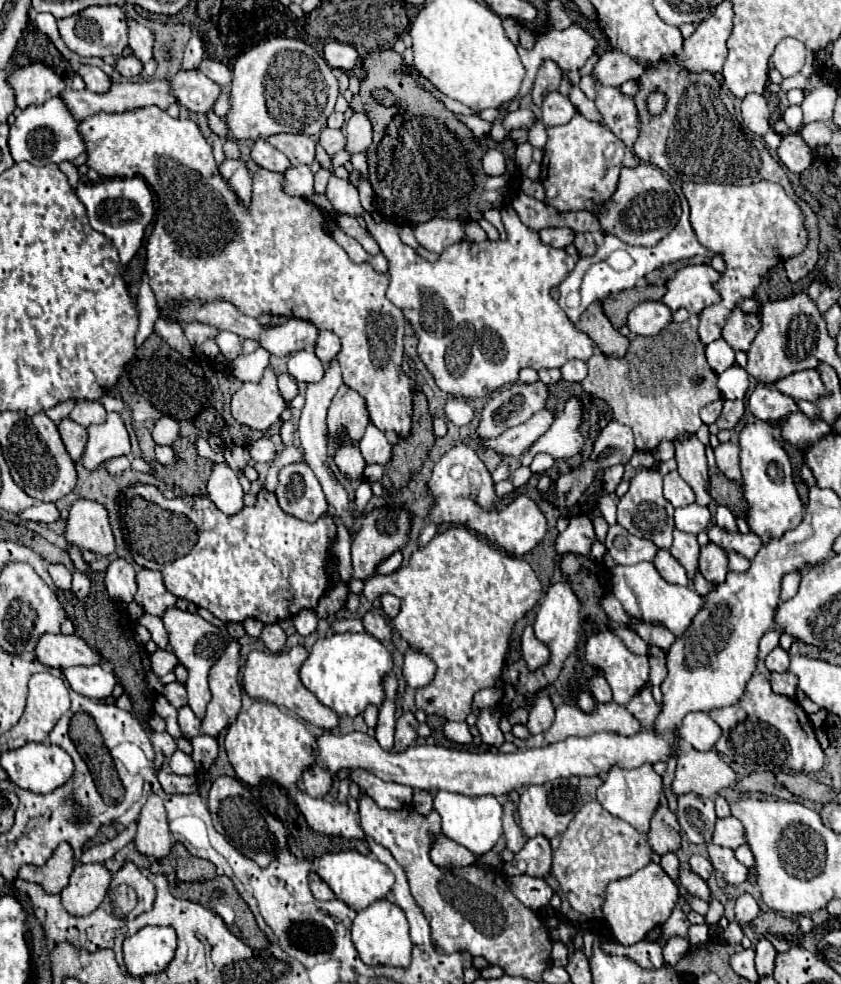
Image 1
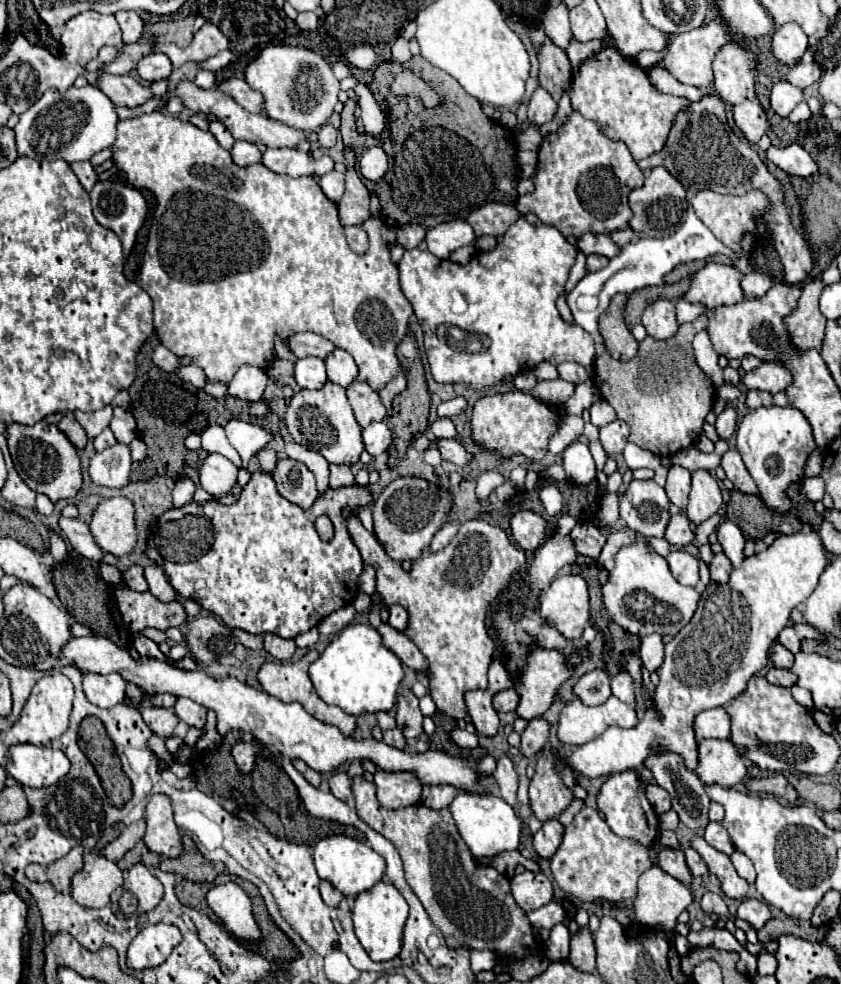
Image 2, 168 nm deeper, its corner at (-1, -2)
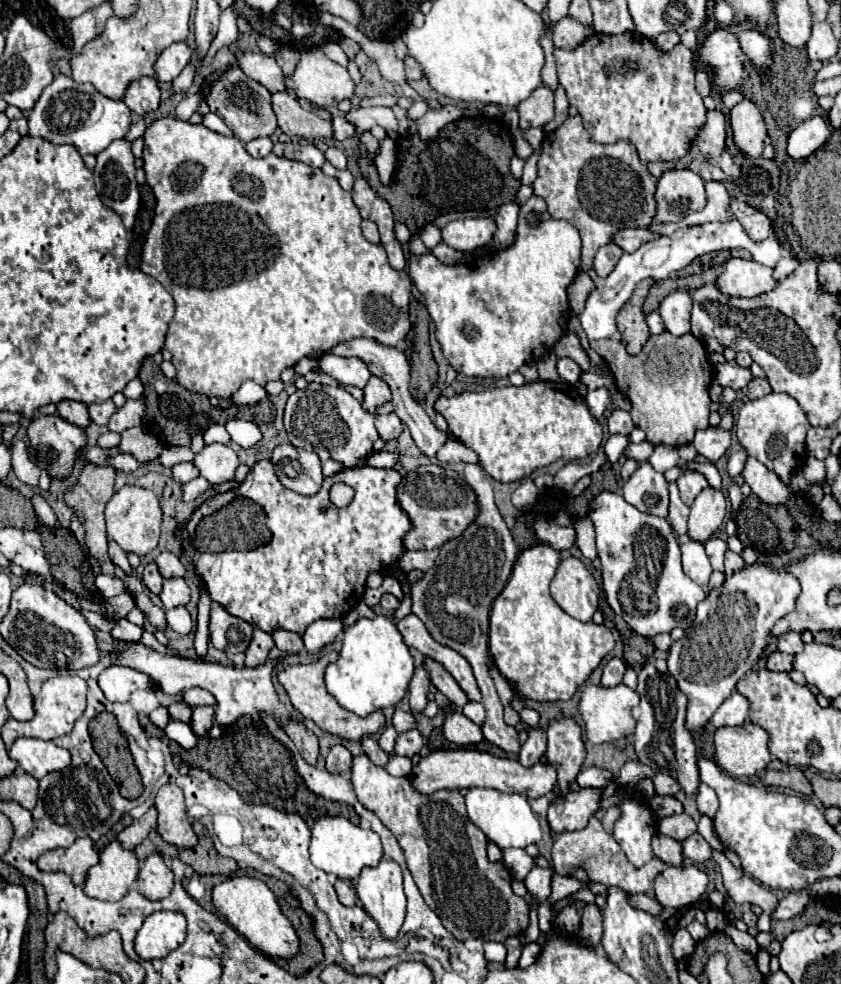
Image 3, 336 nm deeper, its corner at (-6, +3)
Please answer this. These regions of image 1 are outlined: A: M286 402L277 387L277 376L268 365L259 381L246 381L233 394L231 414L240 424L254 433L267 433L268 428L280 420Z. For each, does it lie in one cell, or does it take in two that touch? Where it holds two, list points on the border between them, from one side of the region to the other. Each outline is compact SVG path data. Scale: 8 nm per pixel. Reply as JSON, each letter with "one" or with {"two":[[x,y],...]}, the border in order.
{"A":"one"}

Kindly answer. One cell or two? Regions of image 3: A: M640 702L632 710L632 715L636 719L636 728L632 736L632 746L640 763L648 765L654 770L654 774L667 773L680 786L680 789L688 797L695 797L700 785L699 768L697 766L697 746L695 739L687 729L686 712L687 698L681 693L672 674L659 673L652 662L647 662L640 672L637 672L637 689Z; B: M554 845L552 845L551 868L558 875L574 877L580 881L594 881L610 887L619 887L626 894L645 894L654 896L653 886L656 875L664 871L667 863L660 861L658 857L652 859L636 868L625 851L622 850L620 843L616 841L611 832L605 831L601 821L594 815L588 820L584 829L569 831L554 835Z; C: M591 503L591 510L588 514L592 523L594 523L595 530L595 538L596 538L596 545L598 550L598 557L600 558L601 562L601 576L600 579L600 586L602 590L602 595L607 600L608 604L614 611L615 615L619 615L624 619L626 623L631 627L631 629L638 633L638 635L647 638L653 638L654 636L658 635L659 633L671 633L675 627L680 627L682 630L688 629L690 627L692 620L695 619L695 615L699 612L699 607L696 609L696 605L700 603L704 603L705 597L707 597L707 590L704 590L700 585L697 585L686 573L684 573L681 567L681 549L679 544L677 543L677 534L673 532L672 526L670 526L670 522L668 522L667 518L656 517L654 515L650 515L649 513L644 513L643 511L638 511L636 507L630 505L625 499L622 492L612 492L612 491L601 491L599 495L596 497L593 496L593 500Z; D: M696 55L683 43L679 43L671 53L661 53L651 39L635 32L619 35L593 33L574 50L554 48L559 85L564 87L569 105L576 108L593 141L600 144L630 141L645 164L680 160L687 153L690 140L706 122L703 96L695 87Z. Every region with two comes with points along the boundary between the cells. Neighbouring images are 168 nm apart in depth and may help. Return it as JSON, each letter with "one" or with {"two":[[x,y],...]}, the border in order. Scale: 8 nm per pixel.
{"A":"one","B":"one","C":"one","D":"one"}

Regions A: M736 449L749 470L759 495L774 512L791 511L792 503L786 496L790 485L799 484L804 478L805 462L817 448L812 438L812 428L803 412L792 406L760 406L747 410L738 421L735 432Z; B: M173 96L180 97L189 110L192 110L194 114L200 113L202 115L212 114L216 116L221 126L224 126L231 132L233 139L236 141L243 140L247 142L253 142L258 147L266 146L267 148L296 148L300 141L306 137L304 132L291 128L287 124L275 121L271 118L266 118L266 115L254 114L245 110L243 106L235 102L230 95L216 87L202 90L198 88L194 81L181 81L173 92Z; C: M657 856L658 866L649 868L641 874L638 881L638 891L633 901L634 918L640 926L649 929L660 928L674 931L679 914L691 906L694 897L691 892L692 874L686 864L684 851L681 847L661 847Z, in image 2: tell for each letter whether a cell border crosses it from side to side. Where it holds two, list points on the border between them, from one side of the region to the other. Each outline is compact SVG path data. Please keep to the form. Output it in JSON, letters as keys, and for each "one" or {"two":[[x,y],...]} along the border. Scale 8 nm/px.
{"A":"one","B":"one","C":{"two":[[658,867],[673,876],[688,885]]}}

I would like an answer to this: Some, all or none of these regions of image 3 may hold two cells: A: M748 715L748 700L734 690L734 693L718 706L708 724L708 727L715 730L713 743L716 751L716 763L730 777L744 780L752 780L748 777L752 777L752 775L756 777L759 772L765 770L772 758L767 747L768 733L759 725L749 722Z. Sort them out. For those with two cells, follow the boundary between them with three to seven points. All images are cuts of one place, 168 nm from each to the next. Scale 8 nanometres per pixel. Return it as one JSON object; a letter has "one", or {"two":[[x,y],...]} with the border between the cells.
{"A":{"two":[[747,720],[737,726],[719,726],[714,729]]}}

